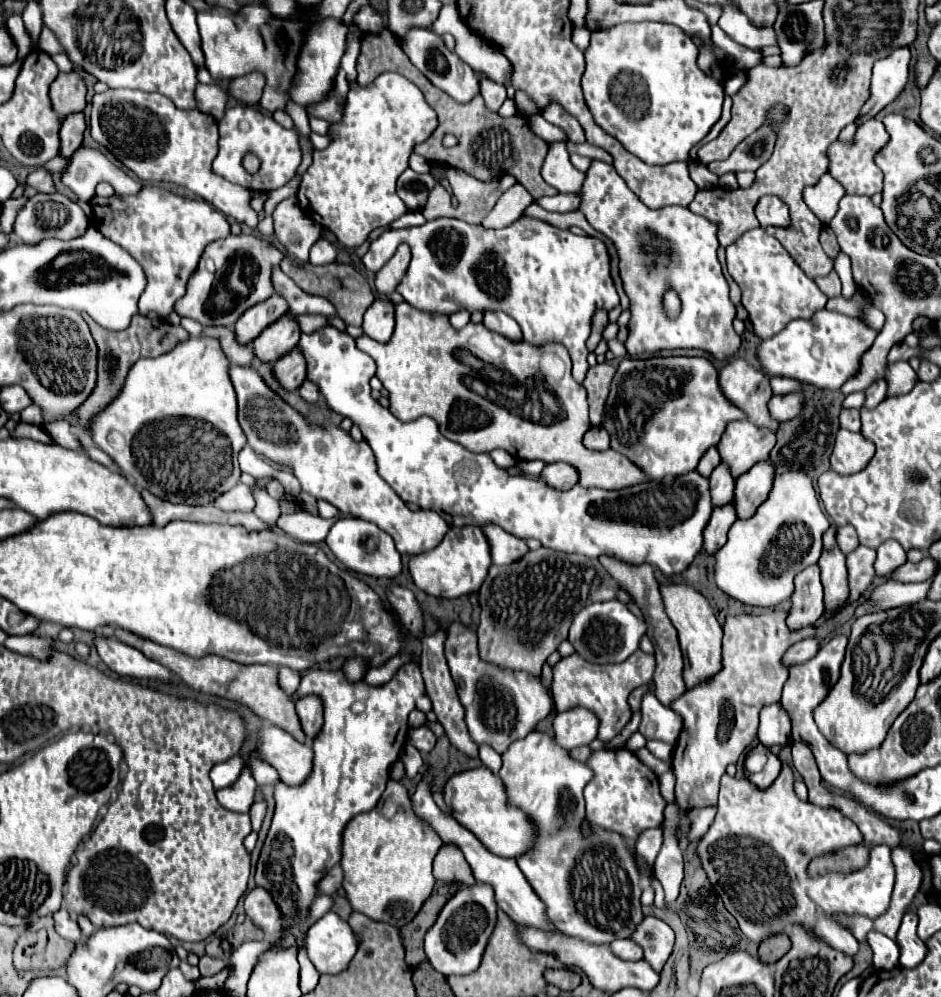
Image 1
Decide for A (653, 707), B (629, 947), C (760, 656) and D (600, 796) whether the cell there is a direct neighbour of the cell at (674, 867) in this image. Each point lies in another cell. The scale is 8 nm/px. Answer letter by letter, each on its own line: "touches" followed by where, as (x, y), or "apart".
A: apart
B: apart
C: touches (679, 811)
D: touches (663, 812)

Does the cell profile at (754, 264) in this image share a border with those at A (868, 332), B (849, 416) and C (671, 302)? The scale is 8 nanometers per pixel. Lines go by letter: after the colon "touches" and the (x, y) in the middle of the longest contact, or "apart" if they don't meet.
A: touches (793, 321)
B: apart
C: apart

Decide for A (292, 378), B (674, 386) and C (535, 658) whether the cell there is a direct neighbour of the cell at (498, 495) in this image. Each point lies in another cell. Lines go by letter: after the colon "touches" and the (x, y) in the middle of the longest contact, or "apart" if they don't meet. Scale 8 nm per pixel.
A: touches (304, 358)
B: touches (672, 475)
C: touches (569, 552)

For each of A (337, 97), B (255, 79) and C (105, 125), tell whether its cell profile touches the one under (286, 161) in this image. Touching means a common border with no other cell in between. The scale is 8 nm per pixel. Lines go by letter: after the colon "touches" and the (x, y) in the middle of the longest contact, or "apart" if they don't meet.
A: apart
B: touches (248, 103)
C: touches (221, 174)

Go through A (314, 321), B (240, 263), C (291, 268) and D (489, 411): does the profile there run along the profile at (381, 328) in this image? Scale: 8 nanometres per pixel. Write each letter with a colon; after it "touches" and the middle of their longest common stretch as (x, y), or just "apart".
A: apart
B: apart
C: touches (366, 311)
D: touches (392, 333)

